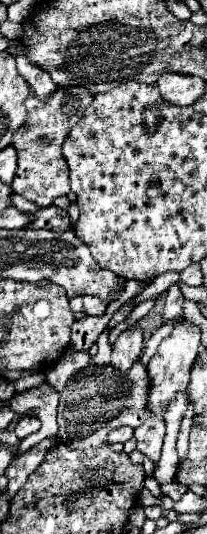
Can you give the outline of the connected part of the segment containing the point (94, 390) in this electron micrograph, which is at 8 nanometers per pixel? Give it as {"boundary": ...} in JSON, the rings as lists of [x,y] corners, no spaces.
{"boundary":[[[136,362],[128,372],[120,374],[120,370],[112,370],[112,366],[86,366],[82,370],[78,370],[64,386],[62,394],[60,394],[60,408],[58,408],[58,438],[68,444],[74,450],[88,450],[88,448],[96,448],[100,444],[106,442],[108,430],[114,430],[116,426],[140,426],[144,418],[150,416],[148,410],[148,390],[150,390],[150,382],[148,382],[148,370],[146,366],[142,366],[140,362]]]}

